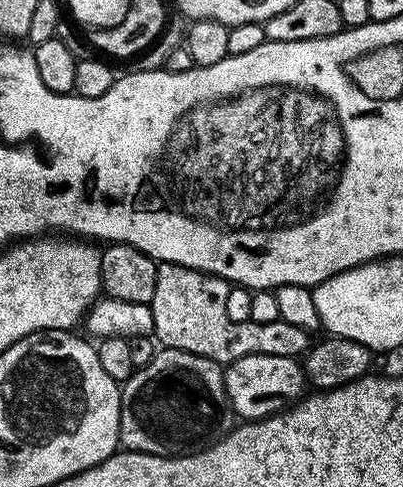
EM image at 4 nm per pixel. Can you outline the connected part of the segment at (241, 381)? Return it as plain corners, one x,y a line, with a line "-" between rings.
245,355
245,359
232,361
224,368
223,378
236,418
244,422
260,421
274,413
282,413
283,410
290,409
305,393
303,366
294,357

